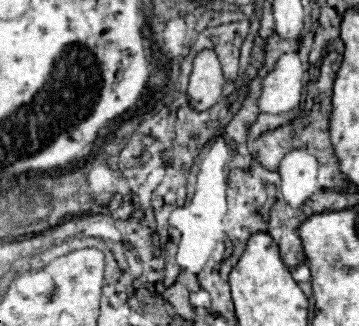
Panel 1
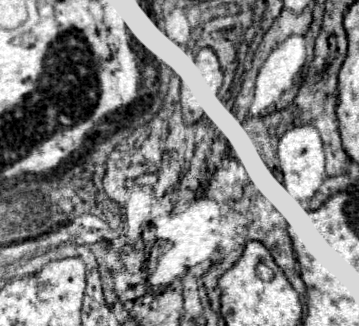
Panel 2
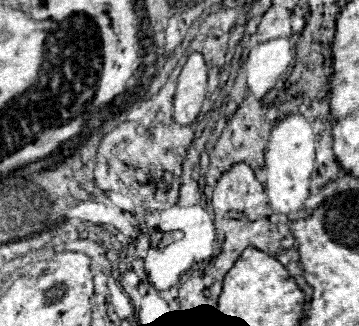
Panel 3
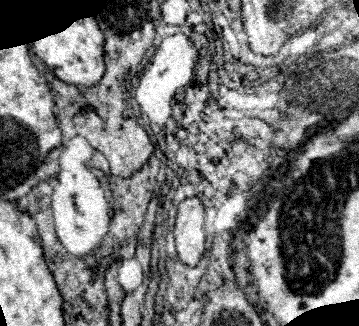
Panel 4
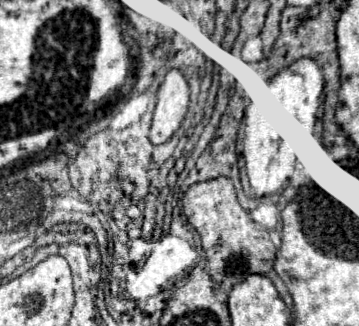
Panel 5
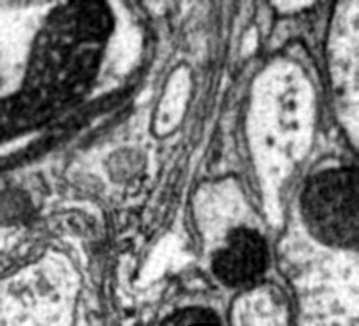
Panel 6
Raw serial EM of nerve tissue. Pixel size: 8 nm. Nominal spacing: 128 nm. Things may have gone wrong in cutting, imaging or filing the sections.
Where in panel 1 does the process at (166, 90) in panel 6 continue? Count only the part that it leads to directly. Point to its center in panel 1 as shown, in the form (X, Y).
(206, 81)

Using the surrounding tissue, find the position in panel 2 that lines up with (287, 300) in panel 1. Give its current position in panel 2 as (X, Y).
(282, 299)

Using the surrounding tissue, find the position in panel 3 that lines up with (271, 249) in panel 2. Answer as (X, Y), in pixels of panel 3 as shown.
(274, 248)

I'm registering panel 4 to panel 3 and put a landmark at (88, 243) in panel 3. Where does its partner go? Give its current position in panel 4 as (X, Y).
(251, 66)

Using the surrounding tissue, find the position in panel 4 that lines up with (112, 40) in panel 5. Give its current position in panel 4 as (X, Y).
(266, 277)

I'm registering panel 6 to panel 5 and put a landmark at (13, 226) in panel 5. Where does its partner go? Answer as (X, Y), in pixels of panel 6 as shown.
(14, 224)

